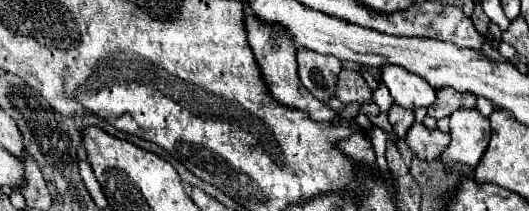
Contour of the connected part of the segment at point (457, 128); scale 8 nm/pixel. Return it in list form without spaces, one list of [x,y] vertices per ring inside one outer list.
[[[456,110],[450,116],[450,146],[442,152],[442,162],[450,166],[452,162],[462,162],[466,166],[476,166],[482,158],[490,140],[490,120],[474,110]]]

